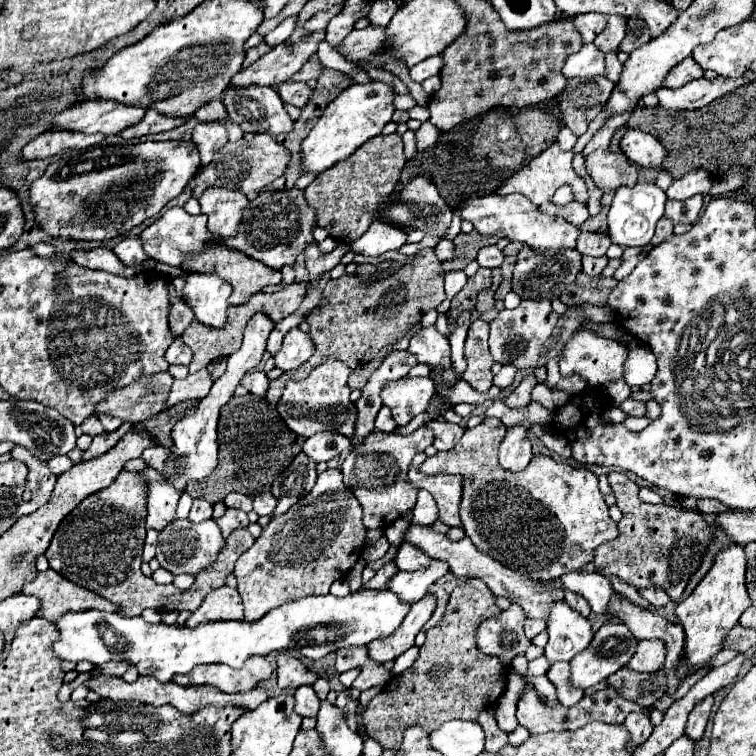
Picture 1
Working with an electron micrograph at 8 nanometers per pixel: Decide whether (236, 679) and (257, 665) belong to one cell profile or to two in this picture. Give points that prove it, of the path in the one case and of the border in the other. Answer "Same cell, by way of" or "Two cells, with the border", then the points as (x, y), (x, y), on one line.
Same cell, by way of (246, 669)

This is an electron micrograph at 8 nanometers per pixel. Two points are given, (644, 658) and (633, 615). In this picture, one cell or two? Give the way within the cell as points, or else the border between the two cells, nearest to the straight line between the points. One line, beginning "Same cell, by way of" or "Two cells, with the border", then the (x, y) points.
Two cells, with the border (639, 641), (653, 639), (663, 640), (663, 643), (665, 643), (667, 651), (669, 652), (669, 656), (666, 658), (666, 661), (663, 661), (662, 669)

